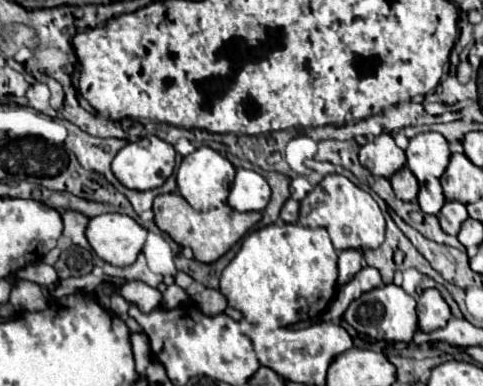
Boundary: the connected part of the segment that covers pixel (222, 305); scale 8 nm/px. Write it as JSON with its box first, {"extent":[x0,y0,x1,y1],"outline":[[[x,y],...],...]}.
{"extent":[193,290,227,316],"outline":[[[203,290],[203,292],[193,296],[193,302],[207,316],[223,314],[225,308],[227,308],[227,298],[219,290]]]}

